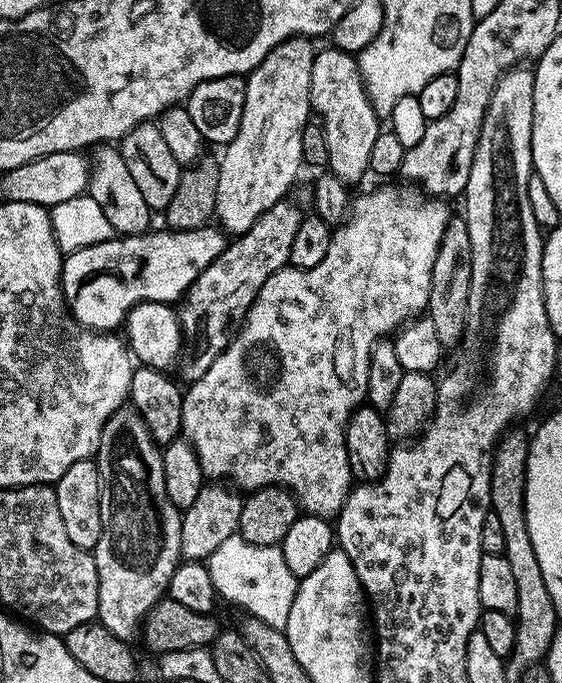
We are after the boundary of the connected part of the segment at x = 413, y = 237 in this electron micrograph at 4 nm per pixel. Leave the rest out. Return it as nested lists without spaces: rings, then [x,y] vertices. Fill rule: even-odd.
[[[388,182],[385,188],[380,188],[377,192],[368,192],[365,196],[360,196],[351,201],[350,211],[343,224],[339,225],[333,231],[332,241],[330,242],[330,250],[326,250],[326,258],[322,258],[322,262],[318,262],[318,266],[313,268],[293,268],[285,266],[277,270],[274,274],[270,274],[270,278],[266,278],[266,282],[262,286],[262,290],[258,290],[258,298],[254,298],[254,302],[250,306],[250,310],[242,318],[242,323],[237,327],[232,340],[228,344],[228,348],[222,354],[218,354],[218,358],[214,358],[214,366],[210,366],[210,370],[206,370],[206,374],[202,374],[202,378],[191,381],[187,385],[184,392],[184,401],[182,402],[182,436],[191,444],[192,449],[198,454],[198,462],[202,466],[205,477],[212,482],[231,482],[237,489],[240,490],[255,490],[258,488],[265,488],[271,484],[279,484],[280,487],[288,489],[293,496],[296,497],[297,505],[307,515],[323,516],[325,518],[335,518],[340,515],[342,506],[346,502],[349,492],[354,487],[354,477],[350,470],[350,458],[346,458],[346,426],[348,419],[352,417],[353,412],[365,403],[368,394],[368,371],[370,370],[370,356],[372,354],[372,347],[376,345],[378,340],[391,337],[393,333],[404,327],[409,320],[419,317],[421,313],[428,307],[428,299],[430,298],[430,274],[434,270],[434,258],[438,258],[438,246],[442,246],[442,234],[446,234],[446,226],[450,219],[450,211],[443,199],[433,198],[425,194],[419,187],[404,186],[408,188],[399,188],[398,185],[392,184],[396,182]]]

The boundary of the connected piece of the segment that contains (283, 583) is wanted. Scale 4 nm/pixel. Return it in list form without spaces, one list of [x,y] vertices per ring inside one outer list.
[[[231,536],[208,556],[206,563],[210,578],[214,578],[216,595],[221,601],[229,600],[245,608],[243,611],[247,615],[266,622],[266,626],[287,629],[298,577],[292,573],[290,566],[286,566],[286,558],[279,546],[254,546]]]

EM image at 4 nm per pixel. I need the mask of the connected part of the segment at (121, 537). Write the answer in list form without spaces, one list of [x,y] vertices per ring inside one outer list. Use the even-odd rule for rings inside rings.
[[[125,406],[119,408],[106,422],[94,457],[98,466],[98,486],[102,494],[102,538],[98,538],[98,546],[94,549],[96,569],[98,570],[98,610],[96,615],[99,623],[104,624],[106,630],[110,630],[110,634],[114,634],[126,641],[131,641],[133,639],[132,635],[135,632],[137,635],[141,631],[144,620],[148,616],[148,611],[159,600],[165,599],[172,582],[172,576],[176,572],[176,565],[181,563],[182,560],[180,555],[180,543],[182,542],[182,522],[180,517],[182,512],[181,509],[174,506],[174,502],[170,502],[170,494],[166,494],[166,478],[162,478],[162,458],[160,454],[161,449],[158,447],[156,439],[150,434],[146,422],[137,414],[135,408]]]

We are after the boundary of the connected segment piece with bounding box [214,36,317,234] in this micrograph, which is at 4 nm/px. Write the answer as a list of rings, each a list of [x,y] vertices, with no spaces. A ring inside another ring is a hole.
[[[292,36],[274,46],[259,66],[247,73],[242,122],[236,137],[223,145],[224,157],[218,160],[220,173],[214,216],[231,234],[250,230],[266,210],[285,199],[302,169],[302,130],[310,123],[311,67],[317,54],[312,44],[311,39]]]

